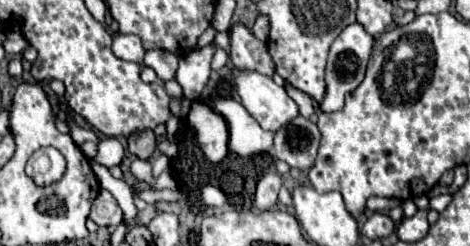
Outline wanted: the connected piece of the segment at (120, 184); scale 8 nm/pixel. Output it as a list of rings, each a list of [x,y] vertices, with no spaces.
[[[90,160],[90,168],[92,168],[94,176],[98,178],[100,186],[106,188],[106,190],[116,198],[118,206],[120,206],[122,212],[124,212],[124,222],[126,222],[128,226],[134,224],[134,222],[138,220],[138,210],[136,210],[136,206],[134,206],[134,196],[132,196],[130,186],[128,186],[124,180],[114,178],[106,166],[102,166],[102,164],[94,162],[94,160]]]

